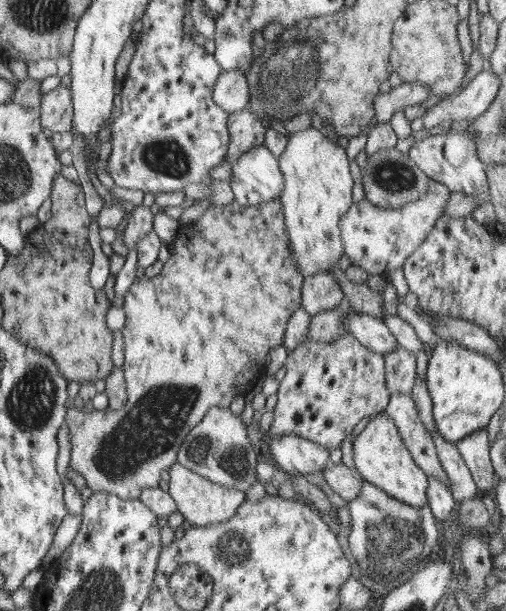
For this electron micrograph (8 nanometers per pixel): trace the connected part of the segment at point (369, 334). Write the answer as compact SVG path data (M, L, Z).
M354 312L344 316L343 320L342 326L346 335L356 339L368 350L384 355L398 347L394 336L384 326L382 318Z

